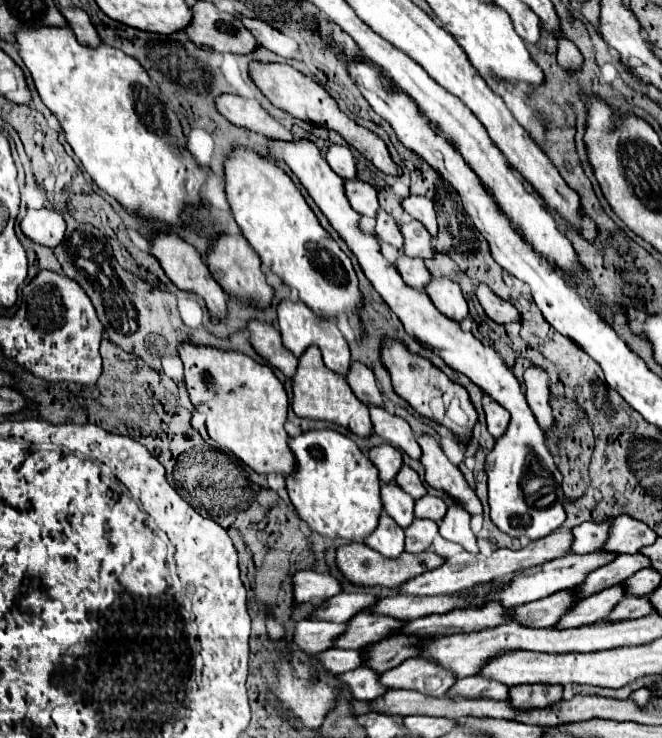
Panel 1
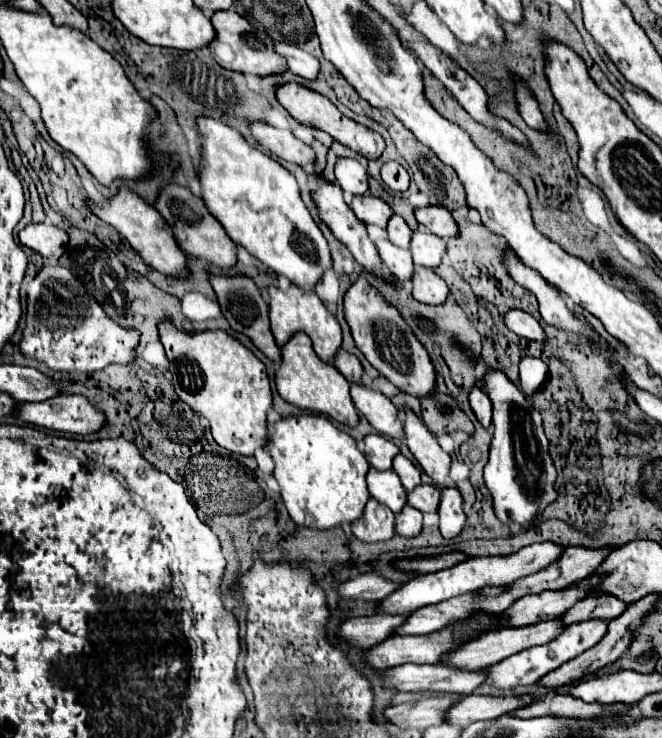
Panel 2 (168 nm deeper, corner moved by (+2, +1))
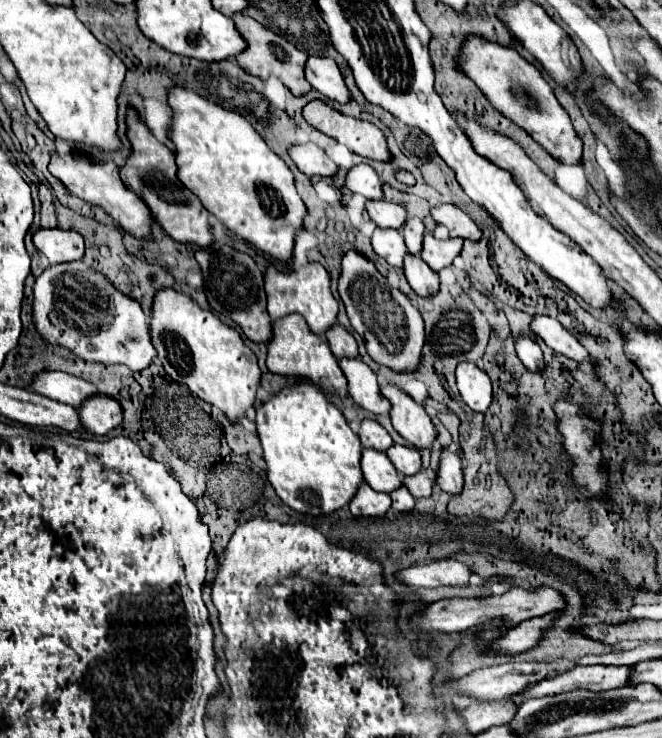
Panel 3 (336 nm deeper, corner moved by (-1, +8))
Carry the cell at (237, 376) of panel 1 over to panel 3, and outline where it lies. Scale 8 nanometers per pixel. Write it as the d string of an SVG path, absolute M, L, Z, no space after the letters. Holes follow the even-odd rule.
M163 288L155 294L149 328L161 364L175 382L185 384L203 402L221 408L231 424L247 416L247 408L253 408L257 402L261 370L257 356L245 346L235 328L219 322L211 312L201 310L189 296L173 288Z

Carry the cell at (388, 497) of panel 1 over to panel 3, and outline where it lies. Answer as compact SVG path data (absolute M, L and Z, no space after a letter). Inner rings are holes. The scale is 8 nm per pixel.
M365 448L363 456L361 456L361 470L363 470L365 482L377 492L391 494L391 492L395 492L395 488L399 488L403 484L401 474L393 468L387 454Z

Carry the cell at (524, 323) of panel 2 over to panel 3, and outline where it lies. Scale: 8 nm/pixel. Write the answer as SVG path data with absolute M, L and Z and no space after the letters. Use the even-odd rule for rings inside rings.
M533 316L531 320L531 330L543 338L543 342L553 348L555 352L575 360L575 362L581 362L581 360L589 360L589 354L587 350L575 340L575 336L571 332L567 332L555 318L549 318L549 316Z

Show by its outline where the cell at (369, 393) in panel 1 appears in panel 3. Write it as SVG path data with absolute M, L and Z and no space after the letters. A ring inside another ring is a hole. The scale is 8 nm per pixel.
M335 324L335 328L327 330L327 342L331 346L331 352L337 358L359 358L355 338L345 328L341 328L339 324Z

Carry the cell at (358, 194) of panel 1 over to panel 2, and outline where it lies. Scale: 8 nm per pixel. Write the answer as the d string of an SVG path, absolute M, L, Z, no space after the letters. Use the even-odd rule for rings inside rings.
M362 195L352 199L352 211L356 217L366 223L366 225L378 225L380 229L386 229L388 219L394 215L390 205L378 197L372 195Z

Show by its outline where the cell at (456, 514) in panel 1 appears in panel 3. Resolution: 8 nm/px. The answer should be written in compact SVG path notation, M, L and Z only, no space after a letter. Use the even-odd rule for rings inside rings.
M443 450L441 466L437 472L437 486L449 496L459 496L463 492L463 466L461 458L449 450Z

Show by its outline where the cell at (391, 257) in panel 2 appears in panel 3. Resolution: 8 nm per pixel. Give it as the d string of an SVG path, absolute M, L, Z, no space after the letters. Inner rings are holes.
M377 228L373 232L373 250L385 258L391 266L395 268L403 268L403 260L405 256L409 254L405 242L403 242L403 236L399 230L383 230L383 228Z

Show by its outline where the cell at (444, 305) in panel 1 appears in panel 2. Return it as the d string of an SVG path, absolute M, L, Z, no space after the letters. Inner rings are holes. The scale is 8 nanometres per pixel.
M416 267L412 275L412 297L426 305L442 305L450 295L448 285L432 269Z

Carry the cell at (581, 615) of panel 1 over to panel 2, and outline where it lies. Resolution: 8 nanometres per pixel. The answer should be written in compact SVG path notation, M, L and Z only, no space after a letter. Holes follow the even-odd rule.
M554 619L554 621L542 621L542 623L536 623L536 625L528 625L528 627L522 627L522 629L500 629L500 631L490 631L486 635L482 635L480 639L474 639L472 643L466 643L462 645L460 651L448 655L448 659L442 659L444 663L450 663L450 665L456 665L456 667L464 667L464 669L478 669L478 667L488 667L488 665L494 665L494 663L500 663L500 659L506 659L518 651L524 651L528 647L534 647L534 645L544 645L548 641L552 641L558 633L562 633L564 627L560 623L560 619Z

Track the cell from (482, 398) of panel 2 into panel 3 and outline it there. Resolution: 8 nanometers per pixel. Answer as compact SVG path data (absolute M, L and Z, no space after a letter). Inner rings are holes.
M461 362L457 366L457 388L465 404L475 412L487 412L491 406L491 382L489 376L471 362Z

